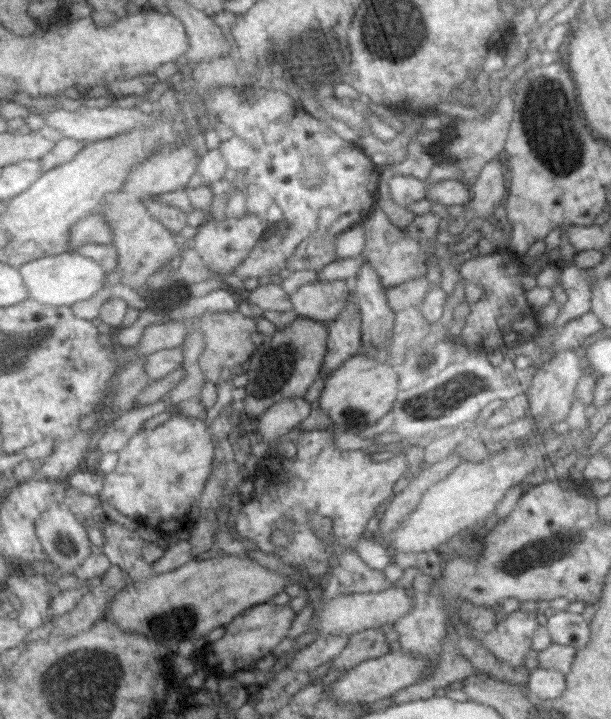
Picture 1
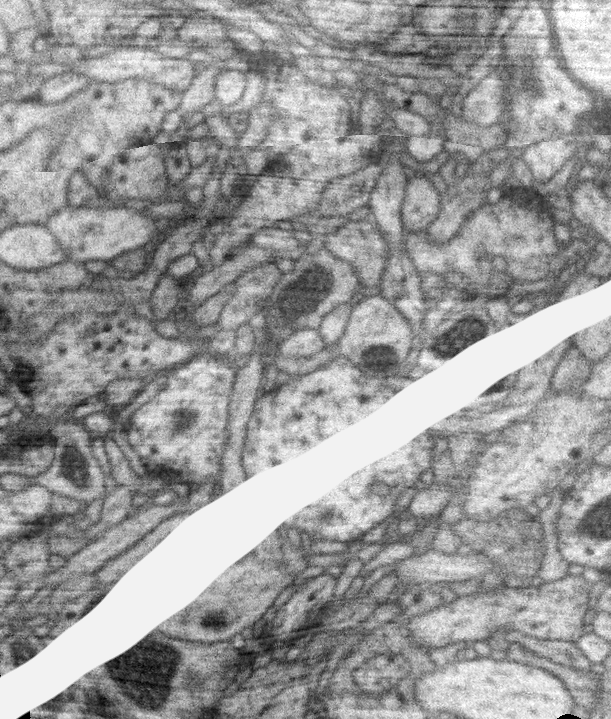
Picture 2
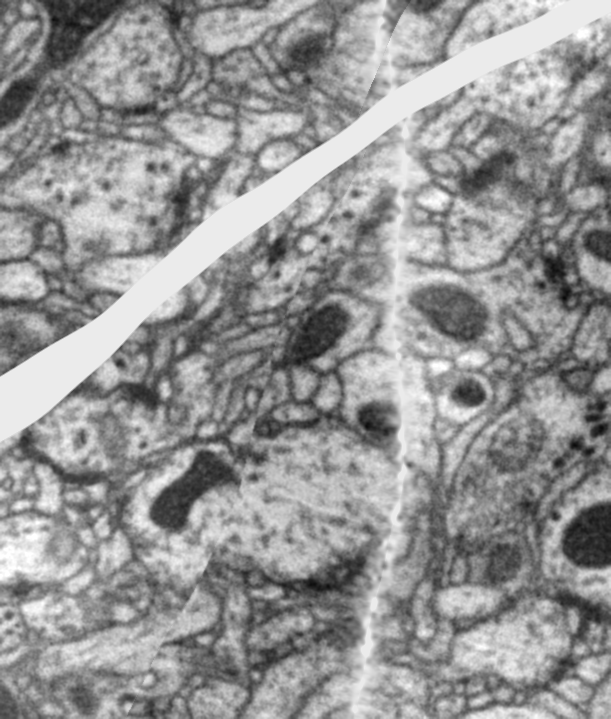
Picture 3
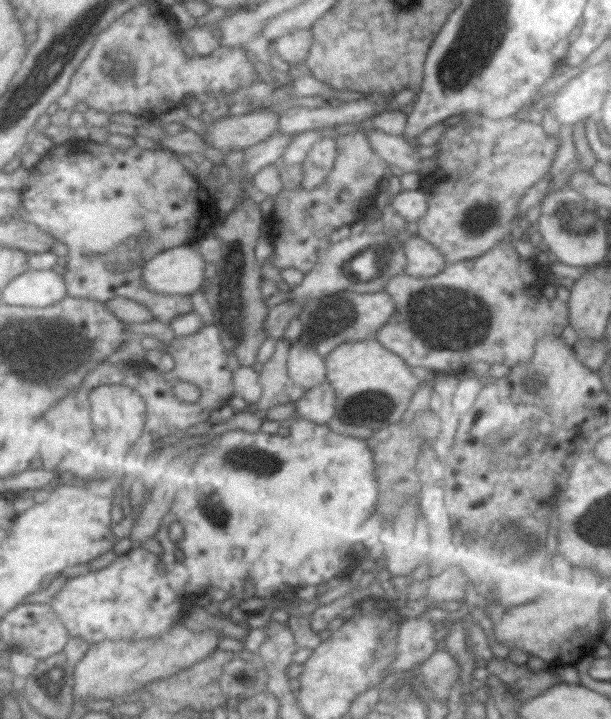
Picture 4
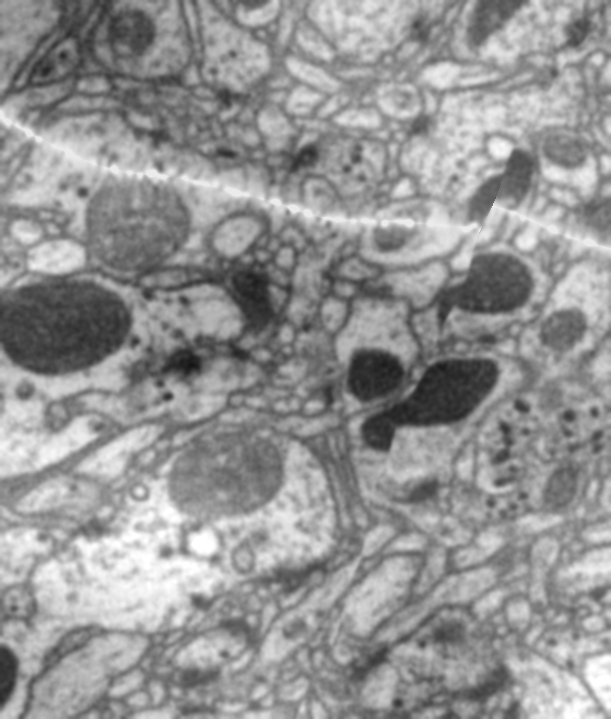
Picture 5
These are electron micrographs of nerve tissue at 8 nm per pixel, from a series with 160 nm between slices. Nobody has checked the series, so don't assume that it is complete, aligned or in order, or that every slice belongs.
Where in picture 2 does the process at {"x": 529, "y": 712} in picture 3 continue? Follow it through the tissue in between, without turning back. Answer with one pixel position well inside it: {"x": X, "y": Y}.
{"x": 506, "y": 695}

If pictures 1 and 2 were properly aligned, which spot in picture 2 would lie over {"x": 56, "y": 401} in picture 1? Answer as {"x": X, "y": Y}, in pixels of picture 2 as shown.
{"x": 81, "y": 359}

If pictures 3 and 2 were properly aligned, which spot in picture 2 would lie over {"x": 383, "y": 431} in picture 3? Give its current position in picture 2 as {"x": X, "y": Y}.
{"x": 375, "y": 365}

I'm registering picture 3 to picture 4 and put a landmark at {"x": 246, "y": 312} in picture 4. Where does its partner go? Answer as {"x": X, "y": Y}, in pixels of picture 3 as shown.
{"x": 240, "y": 338}

